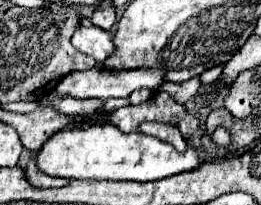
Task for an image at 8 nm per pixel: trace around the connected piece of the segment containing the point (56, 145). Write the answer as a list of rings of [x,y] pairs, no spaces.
[[[88,125],[62,129],[52,135],[36,155],[38,169],[66,179],[112,179],[112,181],[158,181],[192,171],[204,163],[196,147],[186,139],[186,151],[178,153],[170,143],[144,133],[122,133],[112,125]]]

